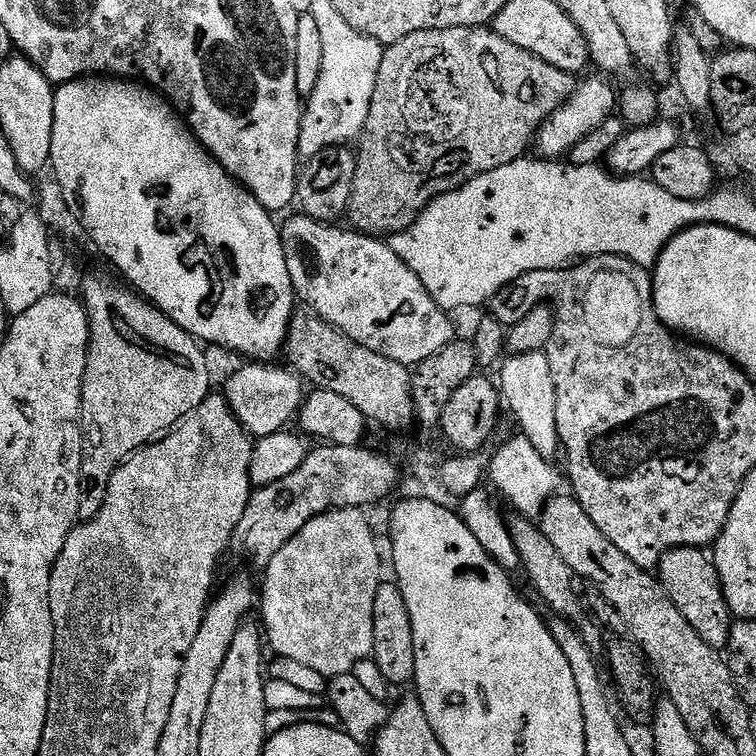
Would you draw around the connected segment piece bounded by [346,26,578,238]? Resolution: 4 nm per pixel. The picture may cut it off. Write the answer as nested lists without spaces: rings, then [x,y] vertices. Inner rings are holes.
[[[488,26],[419,32],[418,34],[410,34],[402,42],[387,45],[384,49],[382,66],[378,70],[378,82],[374,86],[374,98],[370,98],[370,114],[366,118],[364,135],[358,141],[356,173],[354,174],[354,186],[352,187],[352,197],[348,203],[346,220],[352,223],[349,225],[355,231],[362,232],[366,236],[391,238],[400,232],[405,232],[420,217],[421,212],[427,208],[428,204],[440,196],[444,196],[448,192],[457,192],[459,188],[470,183],[476,176],[493,172],[498,170],[500,166],[506,166],[510,162],[521,159],[527,153],[524,151],[528,147],[530,149],[533,147],[536,137],[540,134],[540,129],[577,91],[578,80],[573,73],[558,70],[534,54],[514,46],[514,42],[506,42],[506,38],[502,38]]]

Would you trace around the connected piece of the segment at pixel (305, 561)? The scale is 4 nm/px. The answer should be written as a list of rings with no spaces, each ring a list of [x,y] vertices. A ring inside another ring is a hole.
[[[335,508],[306,522],[268,567],[263,569],[264,589],[258,592],[258,612],[264,615],[263,631],[277,657],[285,656],[325,678],[351,673],[358,662],[369,659],[374,646],[374,598],[382,583],[376,536],[359,508]]]

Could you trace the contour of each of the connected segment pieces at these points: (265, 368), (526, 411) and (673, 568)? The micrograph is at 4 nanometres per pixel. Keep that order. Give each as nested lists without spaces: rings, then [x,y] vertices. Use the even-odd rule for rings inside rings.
[[[248,362],[245,365],[245,368],[237,367],[228,383],[223,385],[222,395],[230,410],[253,438],[285,431],[288,423],[297,419],[300,406],[304,403],[306,388],[301,377],[287,367],[272,368],[276,366],[268,362]]]
[[[531,352],[522,356],[511,355],[503,361],[498,387],[503,403],[520,423],[519,431],[538,450],[538,454],[552,458],[561,451],[558,434],[558,402],[554,390],[554,374],[550,374],[550,362],[544,352]]]
[[[675,548],[660,560],[658,579],[670,602],[678,606],[682,618],[686,618],[686,622],[694,628],[694,634],[698,634],[698,638],[702,638],[702,642],[706,642],[711,648],[727,649],[728,635],[734,617],[724,600],[720,575],[716,573],[715,559],[707,551],[699,548]]]

